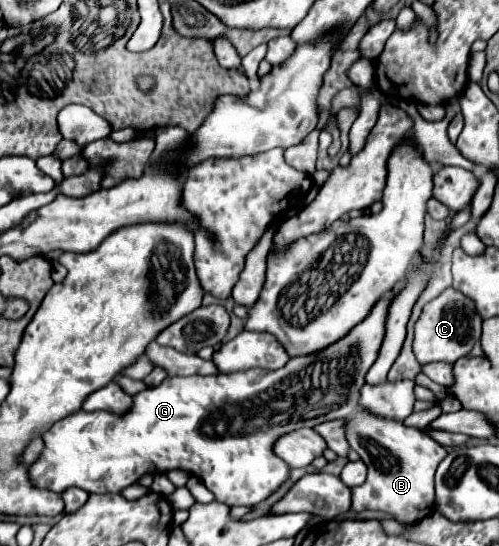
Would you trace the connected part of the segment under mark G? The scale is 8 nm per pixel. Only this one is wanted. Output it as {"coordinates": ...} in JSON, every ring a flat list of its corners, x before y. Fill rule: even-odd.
{"coordinates":[[387,294,379,300,371,316,367,316,363,324,357,324,339,344,327,348,327,352,289,360,275,372,251,368,247,372,219,376,169,376,159,386,135,394,133,406,125,414,79,410,59,420,59,424,53,424,43,434,45,448,37,462,29,466,31,480,53,492,65,492,77,486,87,494,121,494,123,488,135,484,145,474,165,474,181,468,203,480,207,490,215,494,215,500,227,506,253,506,267,500,291,476,289,464,273,450,275,442,293,430,315,428,329,420,347,418,359,408,359,388,365,384,365,374,379,352,391,296,393,294]]}

